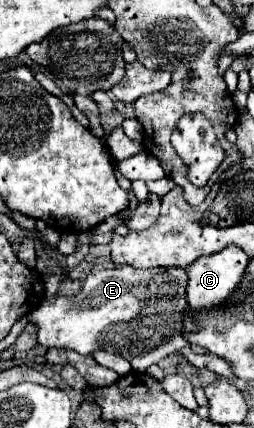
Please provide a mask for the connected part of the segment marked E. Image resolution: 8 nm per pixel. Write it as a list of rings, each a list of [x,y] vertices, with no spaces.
[[[97,264],[91,274],[87,276],[87,282],[83,290],[75,296],[51,296],[43,300],[31,314],[29,322],[37,328],[37,344],[45,350],[51,348],[63,348],[63,350],[75,350],[83,356],[91,356],[99,350],[115,352],[125,356],[133,370],[145,372],[151,364],[157,364],[161,356],[177,354],[187,342],[183,340],[179,328],[181,328],[181,312],[187,306],[187,272],[183,268],[149,268],[149,270],[137,270],[129,266],[111,266],[111,264]]]

